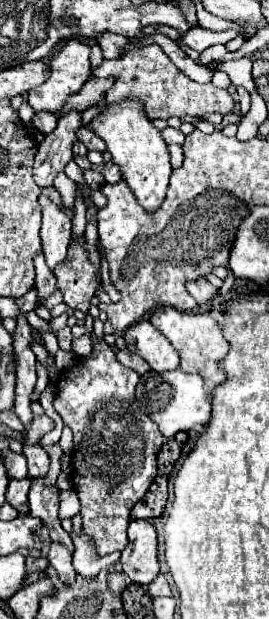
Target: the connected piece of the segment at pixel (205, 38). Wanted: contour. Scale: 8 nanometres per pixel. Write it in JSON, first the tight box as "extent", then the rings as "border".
{"extent":[182,26,244,52],"border":[[[238,26],[238,28],[228,28],[224,32],[212,32],[212,30],[206,30],[206,28],[192,28],[186,36],[182,36],[182,42],[188,44],[192,50],[196,52],[204,52],[208,46],[212,44],[228,44],[232,38],[236,36],[244,36],[244,30]]]}

